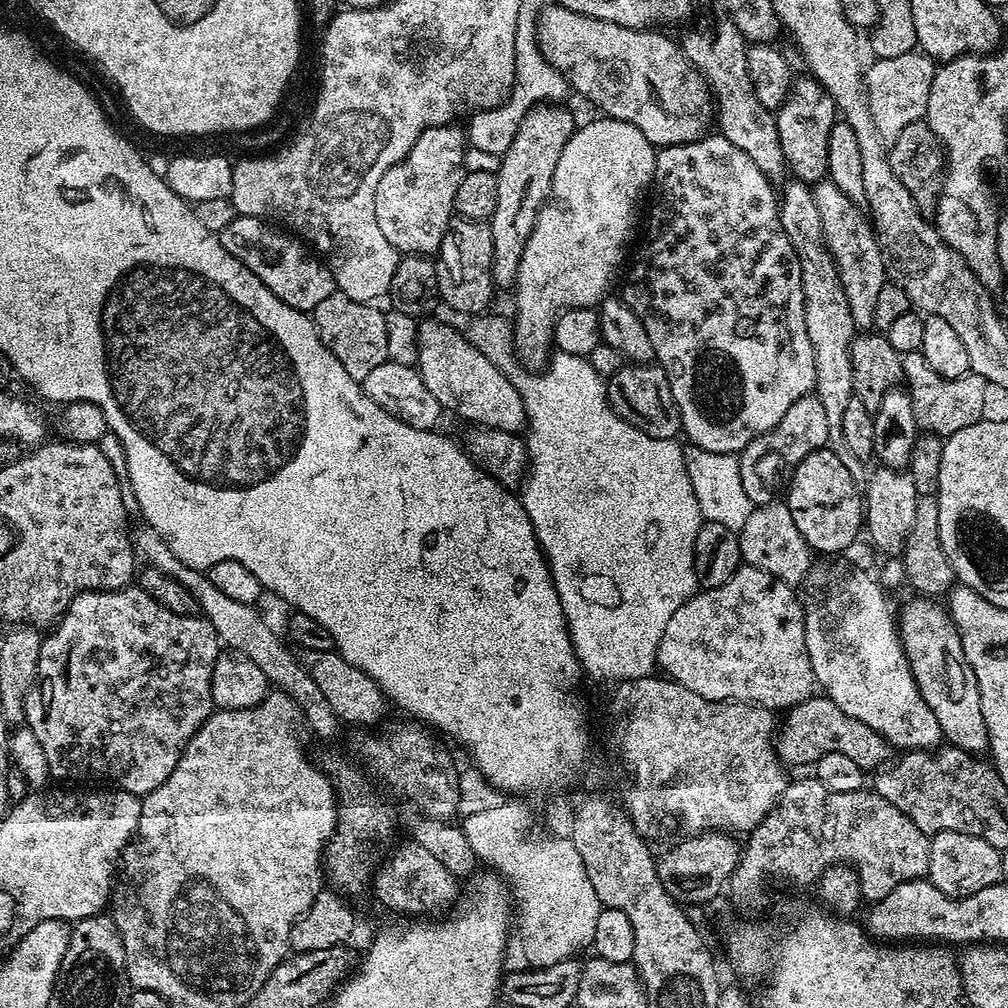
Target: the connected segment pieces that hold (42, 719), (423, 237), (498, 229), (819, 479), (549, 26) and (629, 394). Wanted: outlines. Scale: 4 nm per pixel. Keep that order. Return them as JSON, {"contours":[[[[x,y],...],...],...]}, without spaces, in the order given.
{"contours":[[[[139,586],[119,588],[116,592],[83,592],[71,602],[64,615],[56,621],[54,627],[41,639],[38,654],[38,670],[34,682],[30,686],[30,694],[26,694],[26,710],[24,719],[26,727],[34,730],[34,738],[42,742],[42,750],[46,754],[48,771],[53,777],[77,768],[80,772],[104,771],[113,780],[117,789],[133,792],[135,796],[145,797],[153,792],[174,770],[178,758],[184,752],[188,740],[201,726],[208,721],[214,711],[210,694],[210,678],[214,674],[214,662],[220,657],[222,643],[214,626],[203,615],[184,615],[174,613],[156,601],[146,589]]],[[[455,123],[443,124],[427,128],[406,158],[402,158],[386,174],[382,174],[382,182],[378,182],[378,190],[374,190],[374,214],[378,218],[378,230],[394,246],[396,251],[410,256],[432,256],[439,253],[444,237],[450,231],[454,219],[454,194],[458,194],[458,186],[466,171],[464,165],[464,148],[466,149],[466,132],[463,127],[456,128]]],[[[541,102],[533,106],[522,118],[514,140],[499,157],[500,168],[495,169],[498,178],[498,202],[488,224],[494,238],[492,259],[492,283],[497,289],[511,289],[516,283],[518,266],[522,262],[522,250],[530,242],[530,234],[536,225],[536,216],[544,207],[545,200],[552,195],[554,166],[562,158],[562,150],[572,137],[572,116],[559,103]]],[[[829,448],[814,450],[794,470],[792,483],[786,489],[786,503],[794,525],[813,553],[842,554],[861,535],[864,523],[864,501],[850,470]]],[[[552,2],[539,15],[536,39],[542,54],[565,77],[573,93],[576,91],[578,95],[585,96],[594,107],[604,111],[601,113],[605,117],[638,126],[653,146],[689,144],[709,131],[714,120],[714,101],[708,81],[700,69],[684,57],[683,47],[663,36],[660,30],[627,28],[614,22],[602,22]]],[[[626,362],[613,376],[607,377],[608,400],[622,420],[654,438],[670,440],[682,432],[680,407],[674,402],[666,370],[655,362],[637,364]]]]}

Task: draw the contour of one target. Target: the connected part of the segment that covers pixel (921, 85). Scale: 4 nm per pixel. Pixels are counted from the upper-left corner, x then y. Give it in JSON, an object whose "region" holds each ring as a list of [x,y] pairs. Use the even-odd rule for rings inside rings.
{"region":[[[916,50],[898,54],[898,58],[873,59],[871,63],[864,73],[868,112],[876,127],[876,136],[885,142],[891,142],[898,134],[902,134],[906,126],[910,126],[910,122],[921,120],[927,115],[936,64],[931,57]]]}

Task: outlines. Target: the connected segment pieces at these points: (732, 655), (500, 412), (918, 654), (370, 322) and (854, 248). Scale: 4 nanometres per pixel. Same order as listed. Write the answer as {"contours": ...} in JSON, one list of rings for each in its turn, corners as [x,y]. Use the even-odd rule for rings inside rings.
{"contours":[[[[741,566],[730,582],[722,586],[697,591],[674,610],[674,618],[666,622],[666,630],[660,635],[656,658],[662,672],[664,668],[663,675],[686,686],[686,690],[694,690],[694,694],[702,694],[707,700],[756,704],[769,710],[789,710],[806,702],[817,691],[818,685],[806,650],[804,604],[801,597],[792,592],[795,592],[793,585],[764,569],[749,566]]],[[[436,318],[423,319],[417,325],[419,358],[416,369],[430,394],[437,398],[441,409],[454,412],[474,426],[498,429],[506,433],[521,433],[527,427],[525,404],[512,380],[496,364],[490,362],[486,354],[474,347],[461,329],[458,331],[440,320],[432,319]]],[[[912,598],[898,612],[898,631],[904,646],[904,656],[912,668],[918,690],[926,705],[934,712],[941,726],[943,739],[951,747],[964,752],[984,754],[989,751],[988,731],[982,718],[982,702],[978,694],[978,682],[966,654],[962,650],[960,635],[952,624],[952,618],[939,603],[928,598]]],[[[337,290],[330,298],[318,302],[310,315],[312,323],[316,325],[316,333],[320,335],[320,341],[332,351],[338,362],[342,362],[350,378],[363,382],[366,374],[374,370],[374,366],[382,366],[388,359],[384,312],[376,309],[376,306],[354,302]]],[[[827,178],[818,181],[812,188],[814,202],[818,202],[818,214],[822,217],[822,232],[826,246],[836,263],[836,269],[846,290],[846,302],[850,302],[850,314],[857,329],[868,330],[874,325],[874,305],[886,282],[884,259],[876,229],[872,227],[869,213],[861,205],[838,190],[834,181]]]]}

